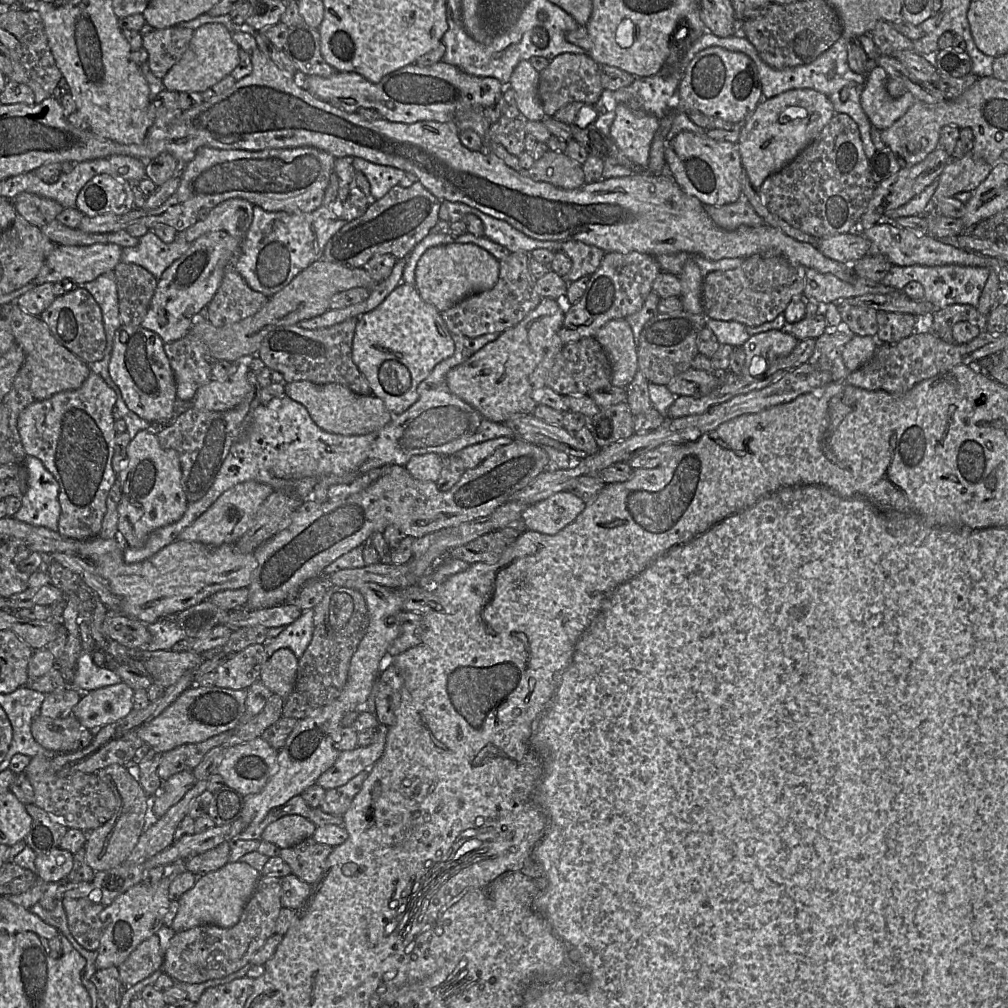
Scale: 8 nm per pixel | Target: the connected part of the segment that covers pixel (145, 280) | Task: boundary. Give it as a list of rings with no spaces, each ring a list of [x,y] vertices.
[[[122,261],[114,272],[122,325],[140,326],[150,308],[158,280],[145,268]]]

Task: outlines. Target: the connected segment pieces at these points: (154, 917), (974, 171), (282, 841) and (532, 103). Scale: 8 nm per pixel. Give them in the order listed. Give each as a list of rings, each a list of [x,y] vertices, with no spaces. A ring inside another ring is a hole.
[[[176,861],[164,866],[163,877],[157,885],[139,883],[118,896],[99,915],[102,934],[95,962],[96,970],[119,967],[129,955],[145,940],[157,934],[164,925],[164,917],[170,909],[168,889],[172,881],[186,870],[186,861]]]
[[[972,151],[961,158],[952,158],[939,177],[939,186],[932,196],[931,211],[937,201],[974,190],[987,178],[994,166],[975,157]]]
[[[287,815],[268,825],[262,833],[262,840],[285,849],[313,837],[315,830],[315,824],[309,819],[300,815]]]
[[[523,60],[513,70],[508,86],[516,94],[517,108],[524,120],[542,121],[546,114],[538,93],[540,72],[528,60]]]

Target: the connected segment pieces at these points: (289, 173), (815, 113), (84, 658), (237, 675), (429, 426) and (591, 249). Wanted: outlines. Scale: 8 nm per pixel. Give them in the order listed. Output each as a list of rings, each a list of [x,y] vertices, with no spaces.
[[[201,147],[185,165],[177,190],[162,206],[150,210],[134,208],[122,215],[84,216],[78,229],[89,234],[103,234],[126,230],[135,224],[144,225],[151,231],[164,224],[177,232],[184,232],[199,221],[197,214],[200,210],[211,210],[232,198],[247,200],[267,212],[309,213],[323,202],[335,159],[314,147],[262,151]]]
[[[793,89],[762,99],[745,120],[738,147],[751,184],[760,188],[765,179],[792,162],[822,132],[835,115],[830,99],[813,89]]]
[[[82,652],[77,660],[72,686],[82,693],[119,684],[122,682],[117,672],[97,666],[91,652]]]
[[[263,644],[250,645],[216,668],[214,684],[221,688],[247,690],[256,680],[260,680],[261,669],[266,661]]]
[[[495,332],[487,333],[476,338],[451,334],[454,342],[454,353],[449,358],[439,362],[418,385],[418,400],[403,413],[393,415],[392,420],[387,425],[368,434],[344,436],[326,432],[312,420],[308,410],[301,403],[292,400],[287,394],[274,398],[267,405],[261,404],[253,412],[249,435],[231,447],[208,492],[200,500],[188,503],[187,510],[178,521],[153,531],[142,548],[137,549],[125,545],[125,562],[128,564],[141,562],[177,540],[179,534],[206,512],[225,491],[243,482],[257,481],[265,483],[270,485],[274,491],[278,490],[289,495],[295,495],[305,502],[313,497],[313,488],[318,482],[315,477],[342,475],[353,471],[359,471],[360,474],[364,474],[371,469],[387,465],[405,467],[410,458],[415,455],[436,453],[440,456],[451,456],[468,446],[480,442],[499,437],[512,437],[513,433],[508,426],[504,423],[486,419],[473,406],[453,394],[446,382],[446,376],[452,368],[466,361],[472,354],[494,340],[498,334]]]
[[[570,240],[561,242],[561,244],[560,251],[565,253],[572,262],[570,272],[564,277],[567,283],[593,274],[605,254],[600,248],[579,241]]]

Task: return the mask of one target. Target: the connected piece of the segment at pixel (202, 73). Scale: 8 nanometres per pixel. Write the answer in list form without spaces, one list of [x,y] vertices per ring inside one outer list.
[[[206,23],[193,34],[182,58],[167,72],[162,83],[167,91],[203,93],[228,76],[239,64],[240,47],[221,23]]]

